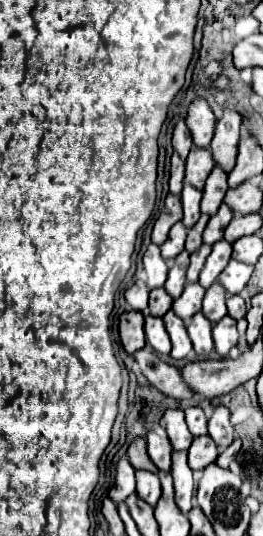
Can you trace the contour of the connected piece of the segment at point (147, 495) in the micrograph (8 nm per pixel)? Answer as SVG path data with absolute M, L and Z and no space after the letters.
M137 470L137 494L139 498L143 498L147 504L155 506L157 500L161 498L161 484L157 474L145 472L145 470Z

